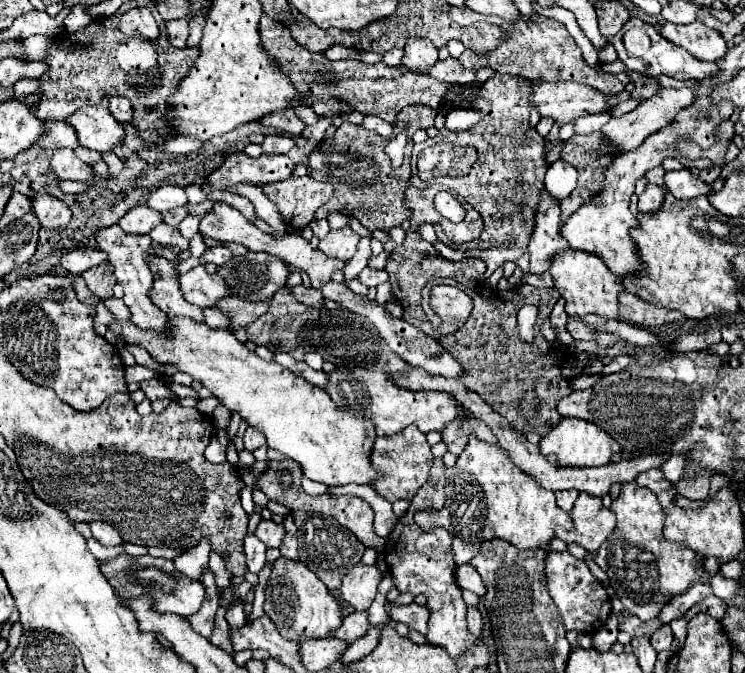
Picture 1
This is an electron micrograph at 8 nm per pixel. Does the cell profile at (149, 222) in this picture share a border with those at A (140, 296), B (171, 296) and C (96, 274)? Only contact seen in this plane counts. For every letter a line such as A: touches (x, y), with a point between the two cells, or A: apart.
A: touches (130, 233)
B: apart
C: apart

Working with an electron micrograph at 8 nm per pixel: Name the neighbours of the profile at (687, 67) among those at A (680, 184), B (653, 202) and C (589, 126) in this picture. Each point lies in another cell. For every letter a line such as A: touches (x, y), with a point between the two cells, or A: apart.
A: apart
B: apart
C: apart

